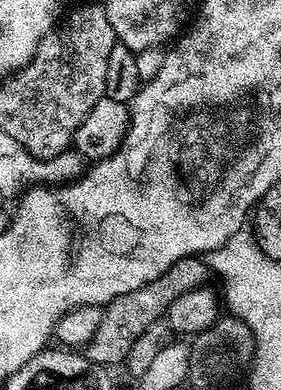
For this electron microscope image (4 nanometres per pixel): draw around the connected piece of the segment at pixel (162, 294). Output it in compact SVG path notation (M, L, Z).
M201 256L185 257L172 263L172 267L168 267L168 271L160 275L160 279L152 279L152 283L136 287L136 291L128 291L128 295L120 295L115 301L111 301L103 308L96 335L84 346L84 356L97 365L121 366L128 351L132 351L132 343L136 343L136 339L140 339L140 335L144 335L144 331L148 331L152 323L163 320L168 307L172 307L172 303L176 303L180 295L203 288L207 284L206 273L208 274L208 266Z

